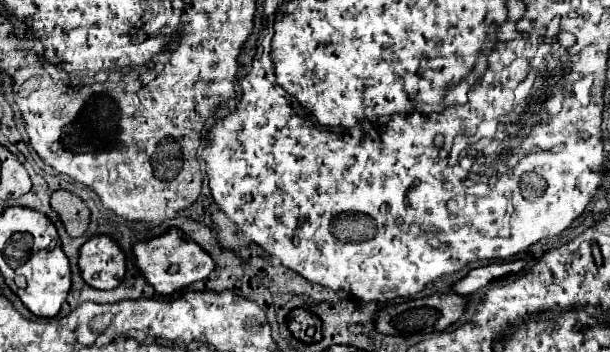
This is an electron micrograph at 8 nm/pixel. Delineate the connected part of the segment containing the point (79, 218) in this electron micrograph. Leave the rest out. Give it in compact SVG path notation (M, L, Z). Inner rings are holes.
M58 189L52 193L50 205L60 215L70 237L84 235L84 231L88 229L88 223L90 223L90 209L80 197L76 197L70 191Z

